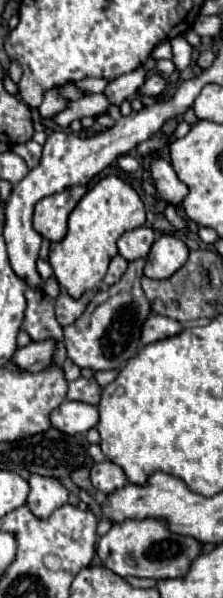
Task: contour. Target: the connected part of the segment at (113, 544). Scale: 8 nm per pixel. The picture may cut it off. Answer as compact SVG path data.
M125 520L121 524L113 524L111 530L99 540L97 556L101 564L111 572L137 578L177 578L187 574L189 564L201 554L201 544L191 536L173 534L165 522L161 520Z

